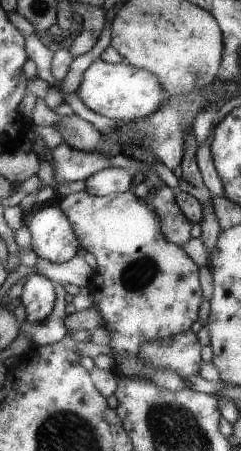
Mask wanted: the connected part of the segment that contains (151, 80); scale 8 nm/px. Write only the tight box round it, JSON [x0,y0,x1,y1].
[76,57,168,123]

